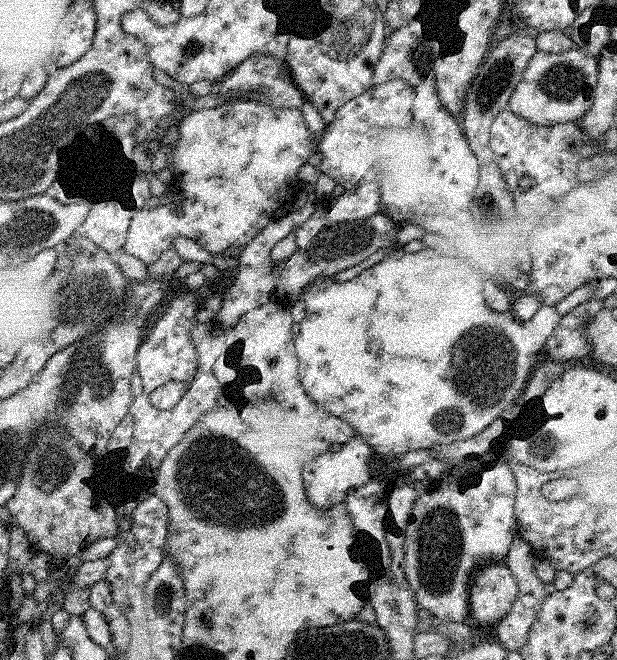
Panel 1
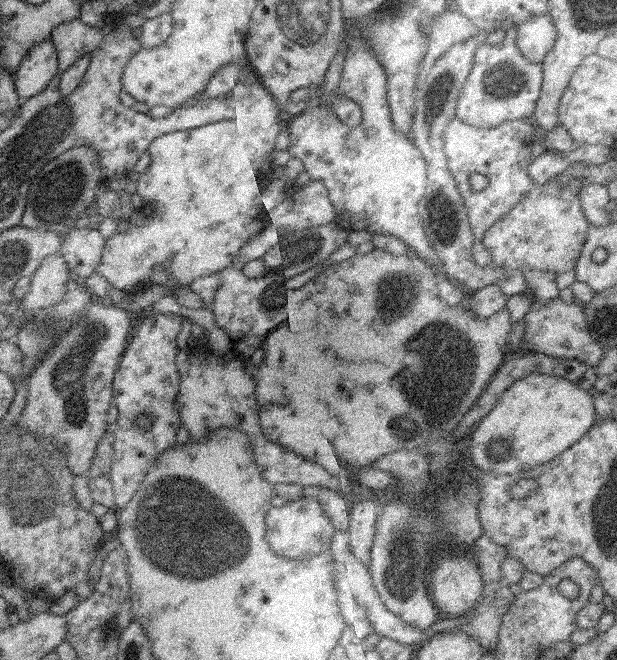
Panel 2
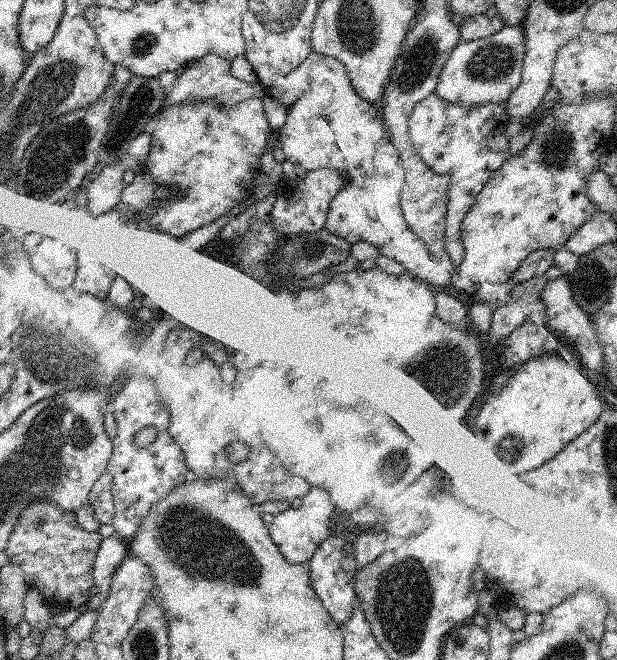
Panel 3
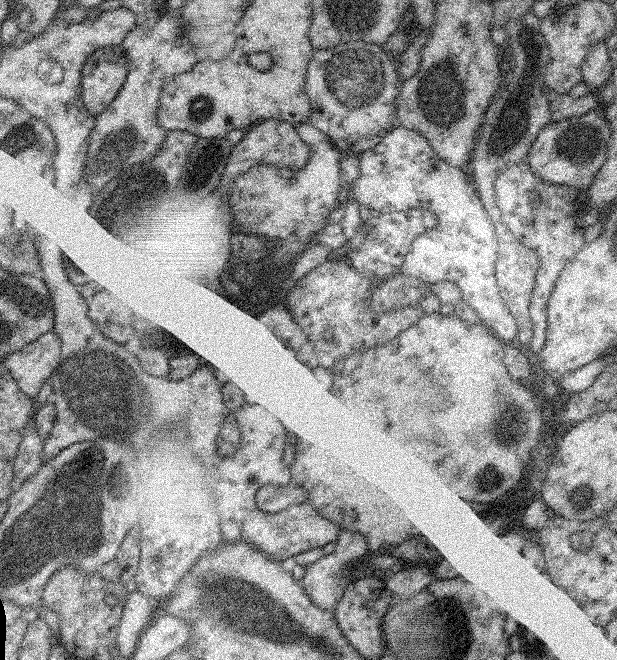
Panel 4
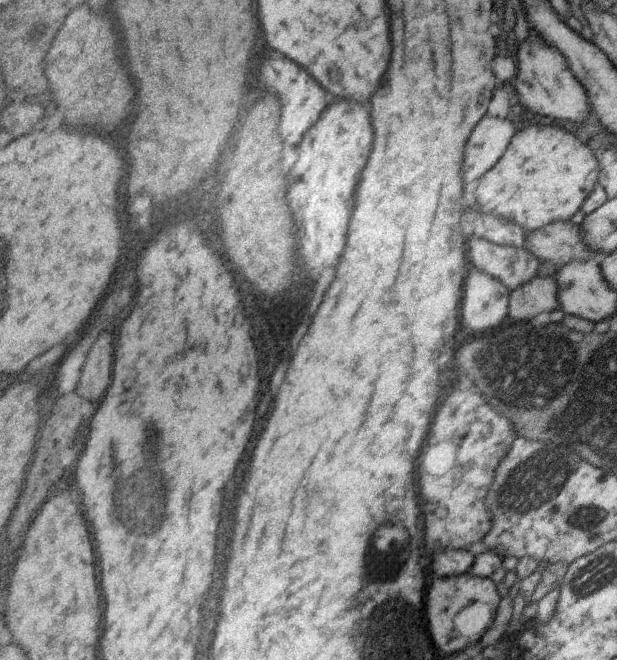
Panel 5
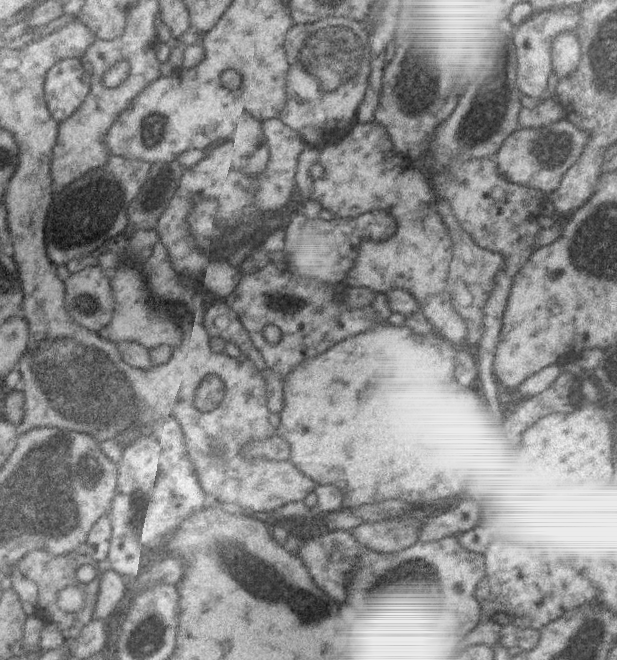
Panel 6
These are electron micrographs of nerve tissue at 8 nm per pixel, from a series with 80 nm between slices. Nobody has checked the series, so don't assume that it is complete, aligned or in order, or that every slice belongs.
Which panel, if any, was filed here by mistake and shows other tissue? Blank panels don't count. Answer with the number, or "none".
5

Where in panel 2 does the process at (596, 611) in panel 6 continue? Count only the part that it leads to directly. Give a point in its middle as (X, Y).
(535, 620)

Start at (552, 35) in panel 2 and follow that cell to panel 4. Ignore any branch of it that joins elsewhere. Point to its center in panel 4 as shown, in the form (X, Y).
(596, 70)

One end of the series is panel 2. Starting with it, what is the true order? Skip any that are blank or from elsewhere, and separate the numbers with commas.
2, 1, 3, 4, 6

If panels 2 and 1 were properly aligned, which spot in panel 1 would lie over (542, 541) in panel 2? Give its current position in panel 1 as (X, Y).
(577, 543)

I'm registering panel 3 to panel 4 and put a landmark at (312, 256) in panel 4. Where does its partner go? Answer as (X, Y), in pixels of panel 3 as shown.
(239, 205)

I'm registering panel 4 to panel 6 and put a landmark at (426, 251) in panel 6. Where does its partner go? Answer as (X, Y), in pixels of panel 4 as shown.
(473, 247)

